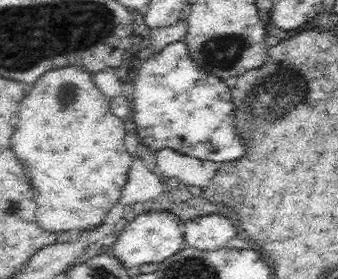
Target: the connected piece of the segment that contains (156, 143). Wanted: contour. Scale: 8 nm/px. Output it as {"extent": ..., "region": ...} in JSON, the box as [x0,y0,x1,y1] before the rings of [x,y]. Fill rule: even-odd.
{"extent":[133,39,246,160],"region":[[[177,39],[160,51],[146,51],[133,82],[133,120],[140,143],[152,150],[170,148],[198,160],[240,160],[246,154],[246,140],[236,130],[234,100],[225,81],[196,62],[186,39]]]}

